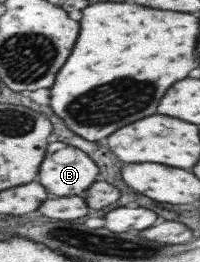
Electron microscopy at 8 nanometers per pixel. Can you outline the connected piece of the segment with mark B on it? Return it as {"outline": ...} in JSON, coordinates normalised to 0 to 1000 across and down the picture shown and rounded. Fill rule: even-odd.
{"outline":[[[320,542],[240,565],[200,695],[290,748],[410,748],[500,672],[490,626],[420,573]]]}

